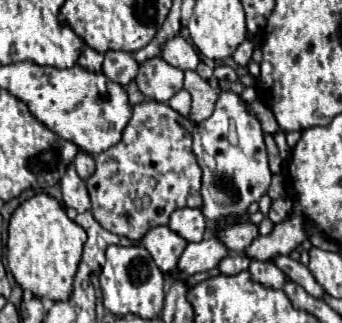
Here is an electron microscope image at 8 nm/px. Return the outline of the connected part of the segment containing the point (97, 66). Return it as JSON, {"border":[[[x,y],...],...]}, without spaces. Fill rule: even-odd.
{"border":[[[83,44],[81,50],[79,50],[79,58],[77,58],[77,64],[87,68],[89,72],[101,72],[101,64],[103,64],[103,54],[95,52],[91,46]]]}

